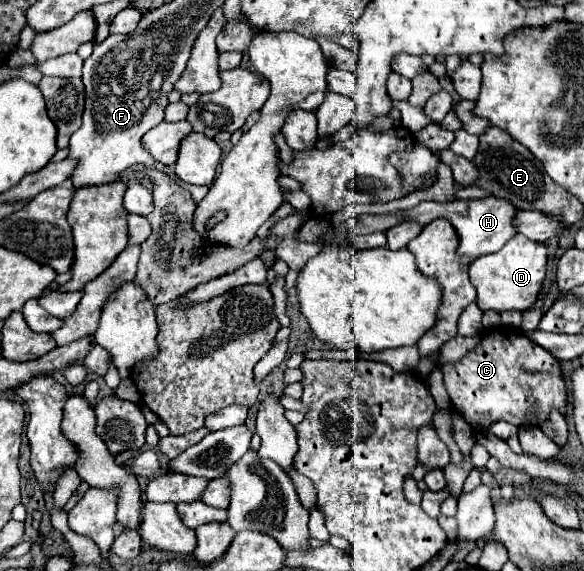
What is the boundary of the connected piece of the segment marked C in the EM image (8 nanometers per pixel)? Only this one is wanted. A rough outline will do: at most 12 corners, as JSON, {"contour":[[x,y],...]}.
{"contour":[[490,332],[442,372],[472,428],[566,414],[560,362]]}

